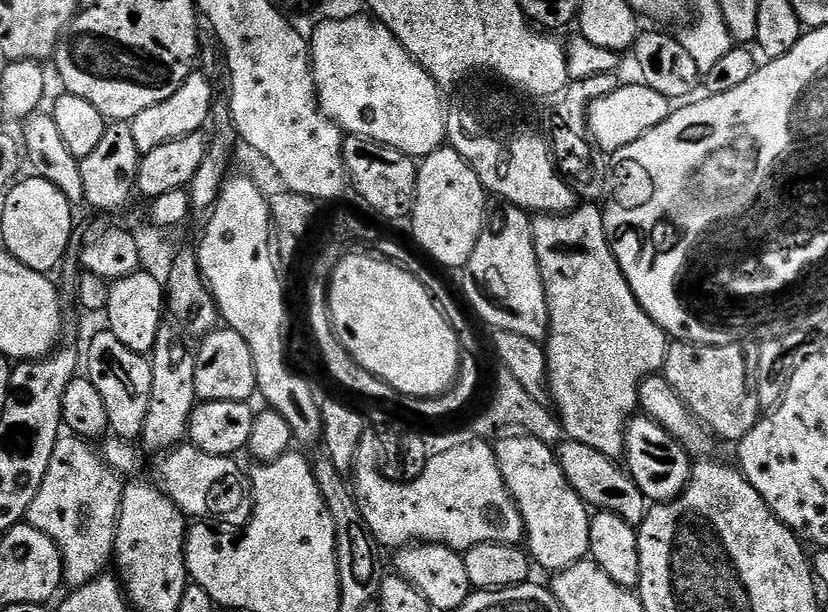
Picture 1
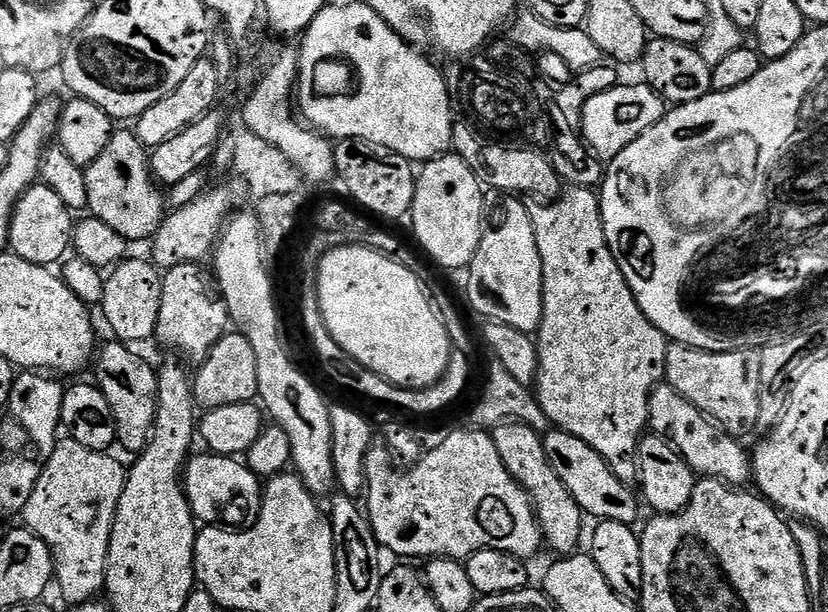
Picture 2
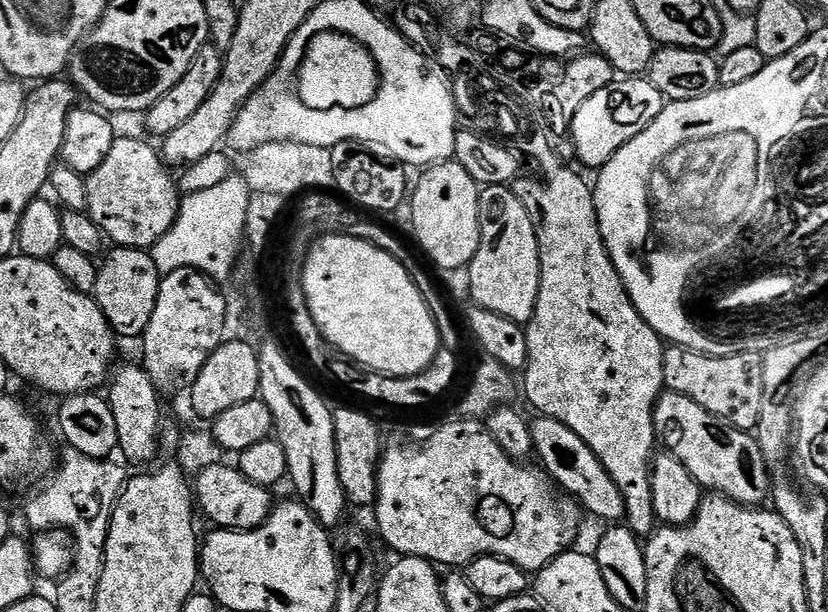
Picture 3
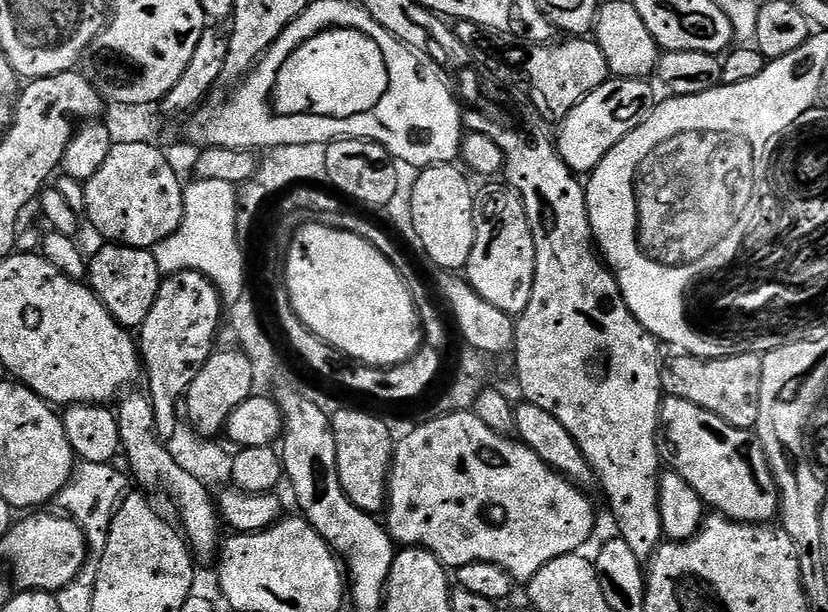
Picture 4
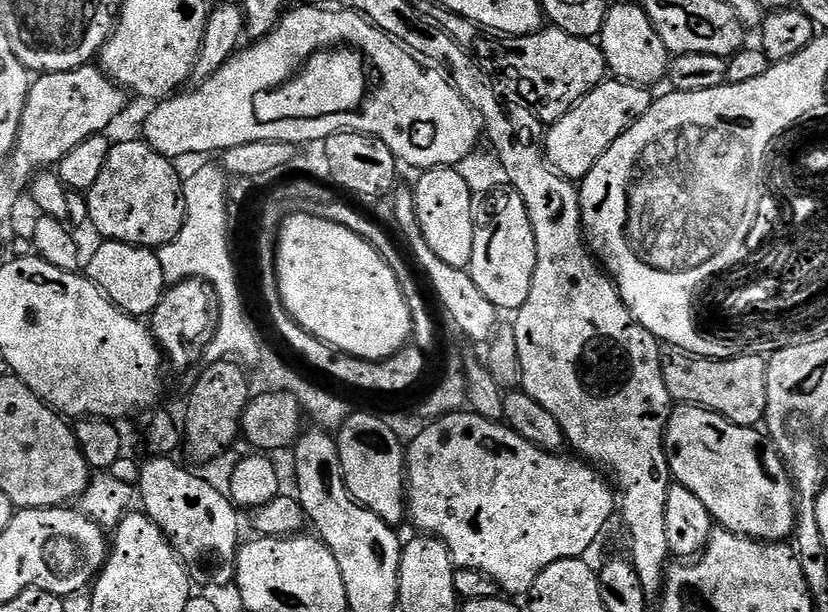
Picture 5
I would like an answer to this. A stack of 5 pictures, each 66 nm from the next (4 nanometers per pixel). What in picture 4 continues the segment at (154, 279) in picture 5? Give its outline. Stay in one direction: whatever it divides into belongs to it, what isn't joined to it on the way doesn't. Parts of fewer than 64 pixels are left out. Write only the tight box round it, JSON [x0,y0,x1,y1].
[87,242,162,330]

